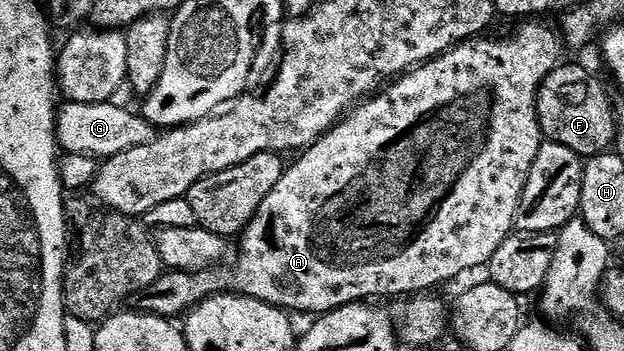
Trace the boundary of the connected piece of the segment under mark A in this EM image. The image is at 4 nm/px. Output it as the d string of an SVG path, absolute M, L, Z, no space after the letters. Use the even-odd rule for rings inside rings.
M523 21L519 25L523 26L515 34L508 35L506 42L486 38L490 36L478 36L473 40L467 40L447 50L445 54L439 54L429 62L413 67L397 80L391 81L381 92L363 101L353 113L331 126L314 145L307 146L301 151L295 157L298 159L294 163L291 161L287 165L285 172L280 176L280 184L276 184L276 188L272 188L272 192L264 196L264 204L260 204L256 216L242 231L240 235L242 243L238 246L238 259L235 260L234 267L230 267L230 264L219 264L211 266L208 270L197 270L194 274L189 274L186 270L163 272L160 280L152 284L152 288L148 288L143 294L134 295L133 309L144 314L157 314L159 318L174 320L177 319L177 314L185 315L201 304L205 298L233 292L244 298L255 298L266 302L287 312L299 310L302 314L310 314L309 316L321 316L353 302L390 298L393 294L417 296L423 292L433 291L435 289L433 286L442 286L445 282L450 282L453 278L476 269L477 266L485 267L492 252L496 252L496 248L504 244L509 234L515 233L518 205L522 199L524 184L528 180L528 172L532 172L536 152L540 152L544 141L538 123L538 89L547 76L560 65L561 58L558 57L561 56L562 50L564 51L564 42L557 29L549 30L542 22L545 21Z

